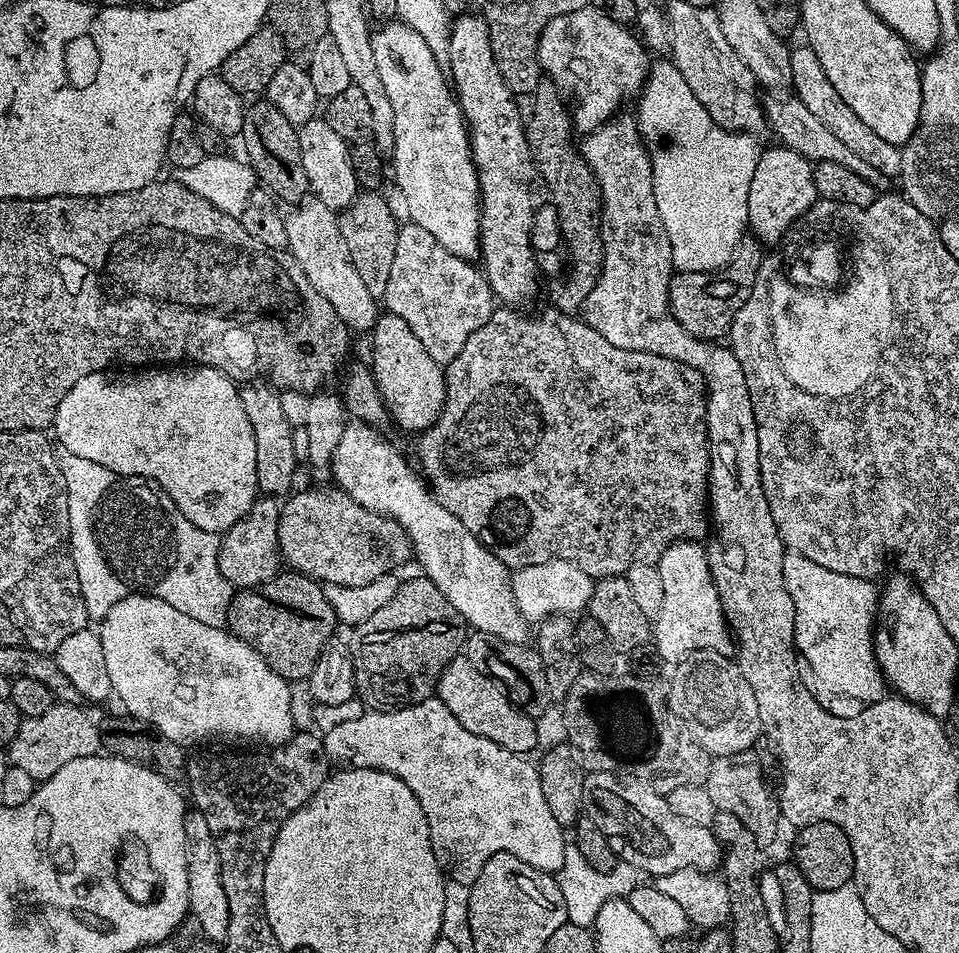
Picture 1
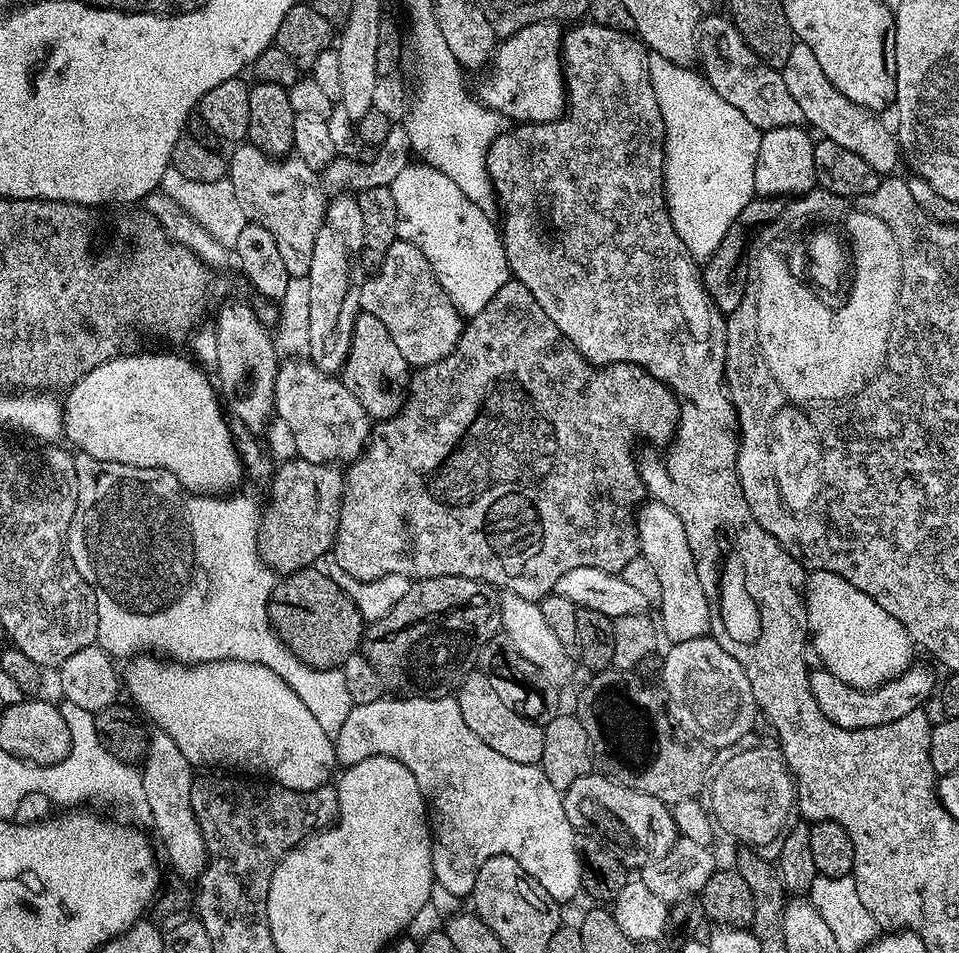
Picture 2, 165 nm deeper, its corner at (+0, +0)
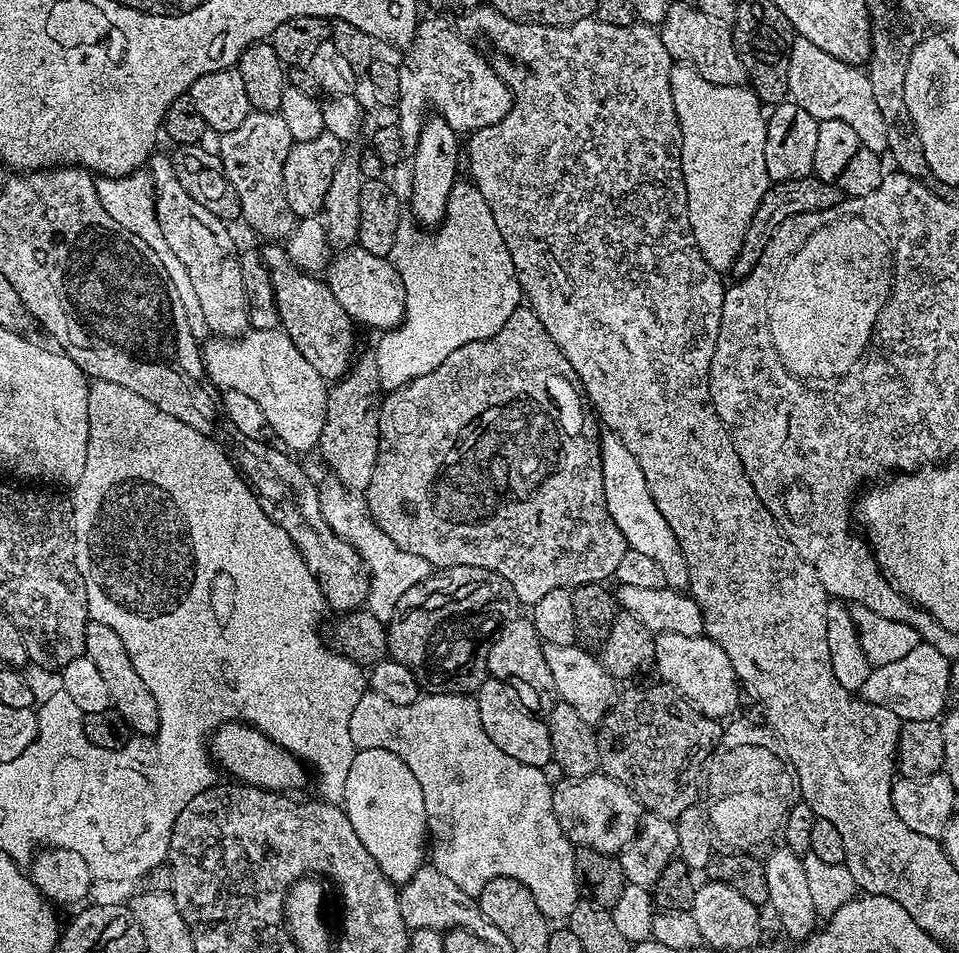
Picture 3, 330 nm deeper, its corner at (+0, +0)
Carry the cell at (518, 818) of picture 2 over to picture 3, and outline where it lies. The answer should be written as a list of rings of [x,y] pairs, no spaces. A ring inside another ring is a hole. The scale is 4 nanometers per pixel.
[[[368,690],[362,698],[358,698],[358,706],[354,706],[354,714],[350,714],[350,742],[354,742],[357,750],[390,750],[390,754],[398,754],[406,766],[410,766],[414,778],[418,781],[418,786],[422,786],[422,802],[426,802],[426,814],[428,815],[428,834],[430,841],[430,860],[435,864],[446,878],[456,883],[461,890],[466,890],[466,894],[479,897],[482,886],[494,878],[512,878],[526,886],[538,902],[542,914],[550,922],[567,921],[568,915],[574,910],[578,899],[578,889],[576,887],[576,875],[574,874],[574,845],[568,841],[562,826],[558,826],[558,818],[554,818],[554,802],[552,801],[553,785],[548,784],[548,772],[542,768],[526,766],[526,762],[518,762],[518,758],[510,758],[510,754],[502,754],[494,742],[482,730],[482,718],[478,718],[478,706],[471,695],[458,692],[433,692],[421,695],[419,700],[410,702],[410,706],[394,706],[382,694]]]

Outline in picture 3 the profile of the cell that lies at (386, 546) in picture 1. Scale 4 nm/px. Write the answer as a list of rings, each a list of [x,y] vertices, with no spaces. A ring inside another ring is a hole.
[[[521,306],[514,310],[514,314],[510,314],[510,318],[506,318],[504,325],[490,338],[458,346],[458,350],[434,366],[430,374],[422,374],[422,378],[414,378],[398,390],[387,393],[380,402],[378,462],[374,466],[374,478],[370,478],[366,493],[368,509],[382,534],[388,534],[394,546],[426,558],[433,569],[478,566],[498,574],[512,587],[517,601],[525,606],[536,604],[538,598],[550,594],[550,590],[571,590],[583,584],[599,584],[608,582],[608,579],[611,581],[618,570],[618,562],[622,562],[622,554],[628,552],[629,546],[622,538],[622,530],[614,526],[614,518],[610,518],[606,510],[600,445],[597,437],[588,436],[584,429],[586,404],[577,385],[570,376],[568,381],[567,375],[569,373],[566,371],[564,356],[558,346],[550,334],[546,334],[542,322],[531,307]]]

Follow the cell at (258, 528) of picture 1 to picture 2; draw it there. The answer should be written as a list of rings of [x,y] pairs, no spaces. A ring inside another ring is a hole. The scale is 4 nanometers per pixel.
[[[299,458],[285,460],[275,469],[268,505],[260,513],[260,559],[277,574],[311,568],[336,543],[340,504],[344,500],[344,472],[335,463],[319,464]]]

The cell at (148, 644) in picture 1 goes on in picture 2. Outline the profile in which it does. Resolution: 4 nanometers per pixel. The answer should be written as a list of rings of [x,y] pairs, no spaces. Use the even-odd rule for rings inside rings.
[[[140,654],[129,659],[132,661],[129,662],[128,669],[125,672],[123,669],[122,672],[123,687],[132,695],[131,703],[149,721],[152,719],[159,731],[174,738],[178,750],[186,754],[192,765],[205,764],[208,767],[205,769],[216,770],[221,764],[224,767],[221,769],[259,774],[283,788],[299,792],[321,788],[333,779],[338,768],[333,737],[326,730],[322,730],[322,722],[314,718],[306,702],[302,702],[302,698],[298,698],[298,694],[294,694],[294,690],[290,690],[290,686],[286,686],[286,682],[278,678],[278,674],[274,674],[274,670],[241,660],[211,660],[205,664],[182,664],[169,662],[164,658],[155,660],[152,656],[155,655]]]

